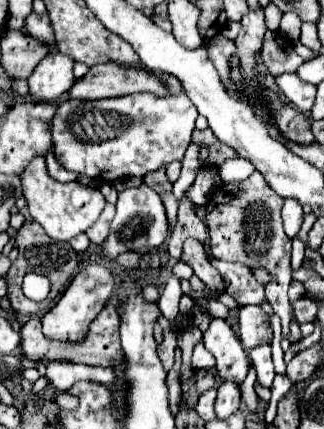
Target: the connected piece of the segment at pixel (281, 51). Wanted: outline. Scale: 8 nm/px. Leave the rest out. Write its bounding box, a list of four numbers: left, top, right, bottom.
[259,30,303,76]

